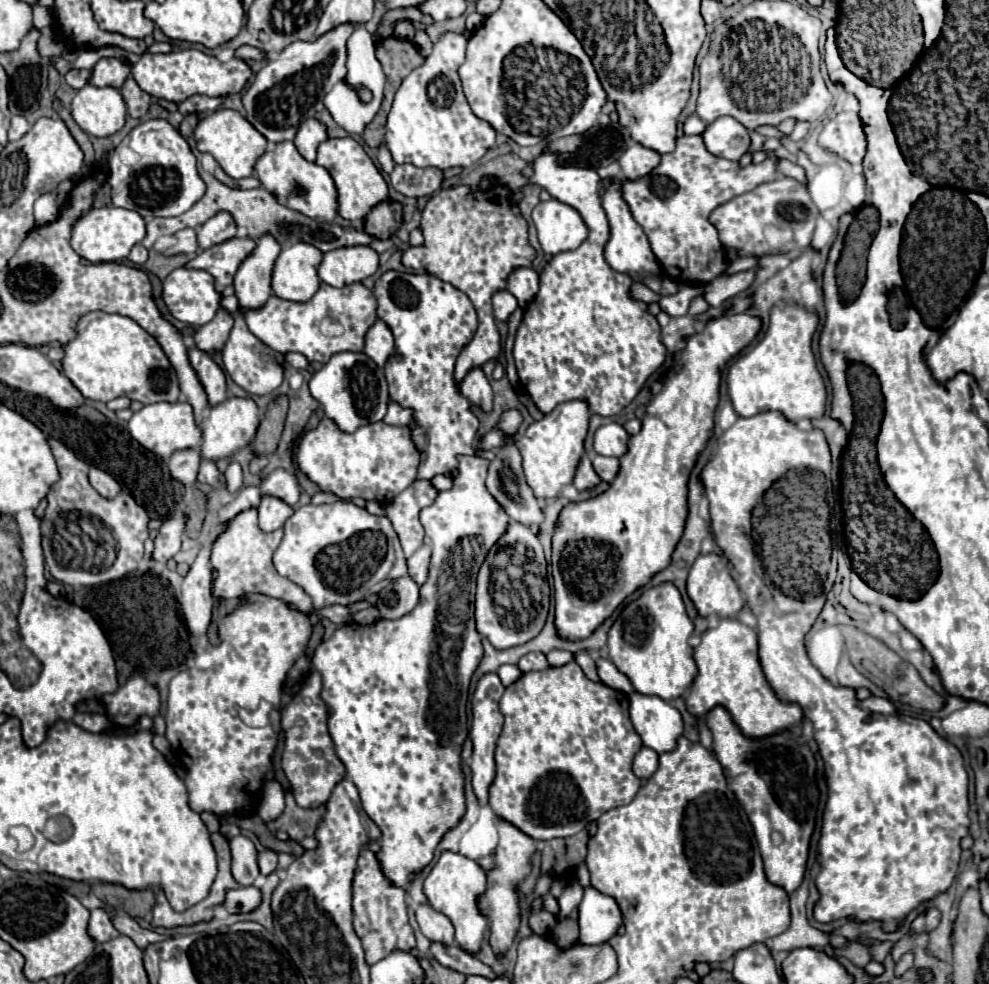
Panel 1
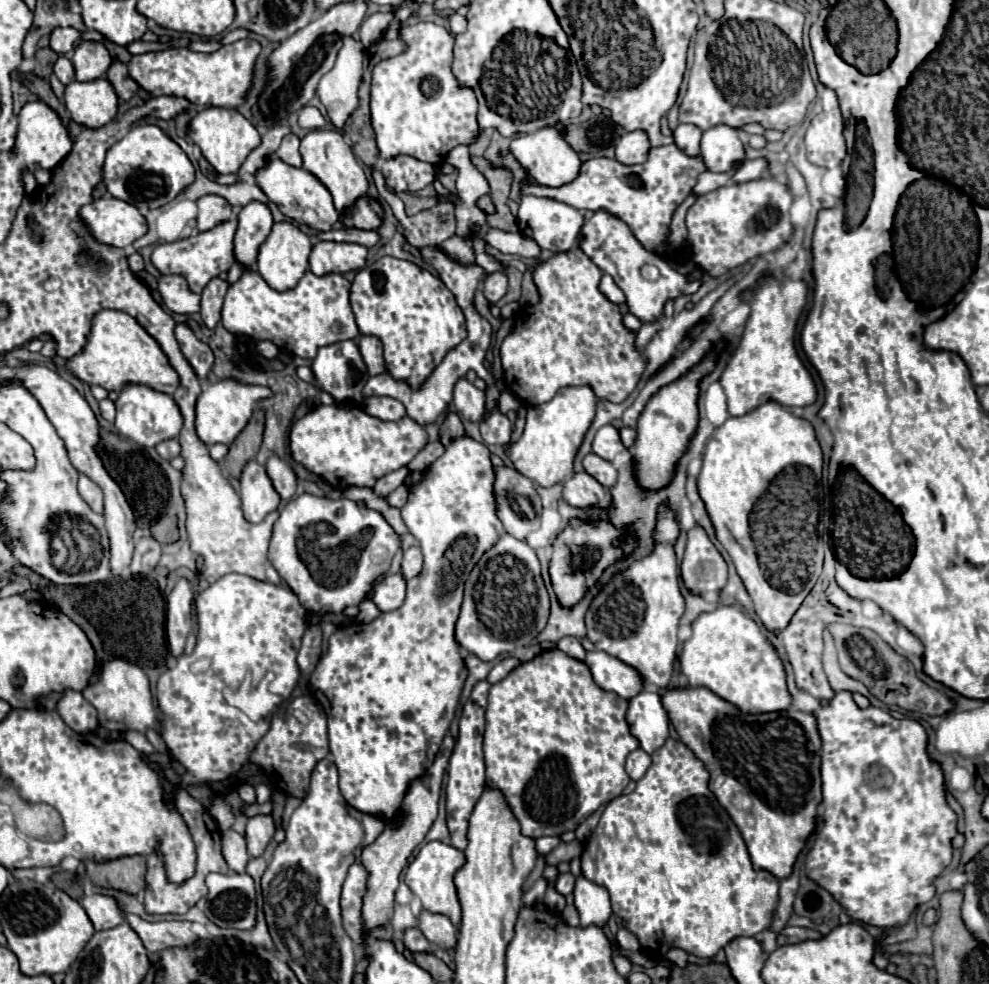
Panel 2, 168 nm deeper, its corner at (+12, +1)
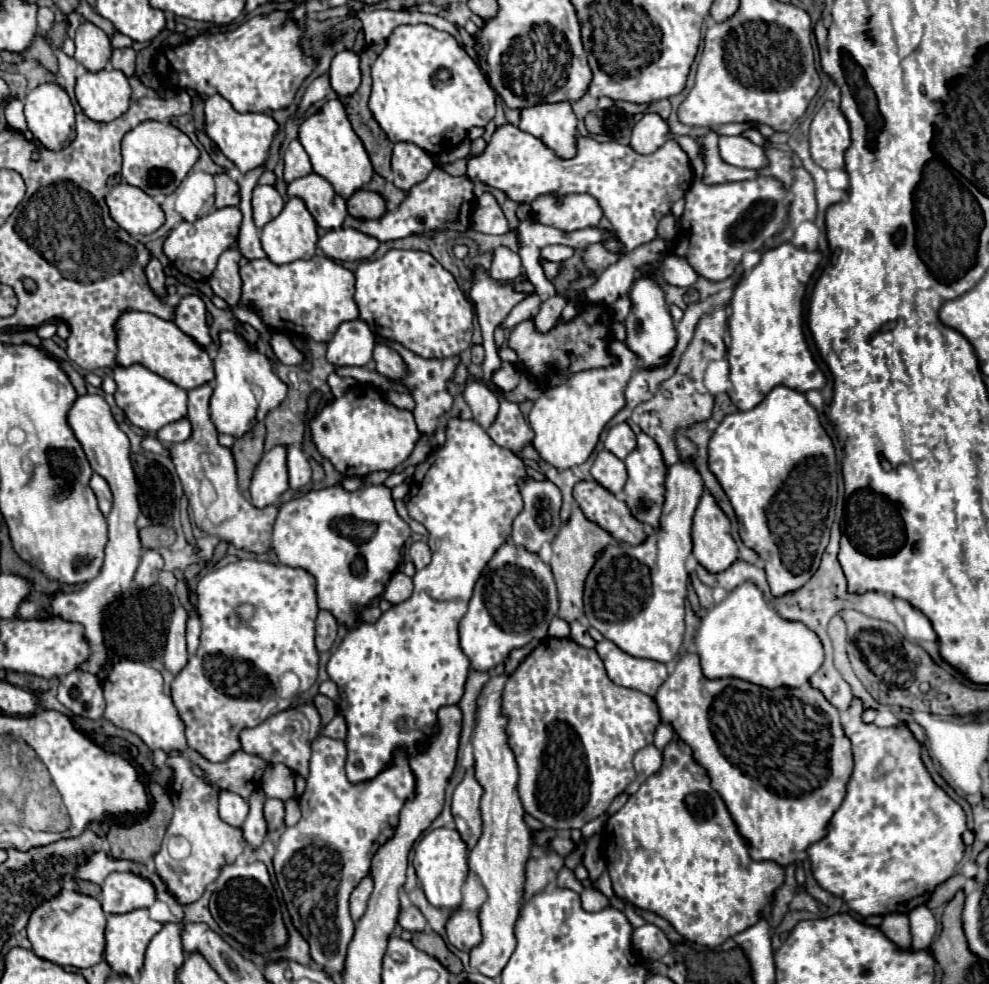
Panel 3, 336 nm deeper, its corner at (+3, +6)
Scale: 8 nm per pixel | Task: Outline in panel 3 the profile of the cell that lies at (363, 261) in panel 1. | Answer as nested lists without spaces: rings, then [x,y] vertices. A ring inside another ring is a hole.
[[[339,228],[339,230],[329,230],[323,238],[319,238],[317,246],[323,250],[327,258],[339,262],[355,262],[373,256],[379,242],[353,228]]]

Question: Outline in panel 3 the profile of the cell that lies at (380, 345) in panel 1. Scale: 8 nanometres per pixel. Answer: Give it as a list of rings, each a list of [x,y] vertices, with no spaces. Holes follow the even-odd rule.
[[[377,342],[373,350],[373,360],[377,366],[377,372],[389,380],[397,380],[405,376],[405,362],[401,360],[399,352],[395,352],[385,342]]]

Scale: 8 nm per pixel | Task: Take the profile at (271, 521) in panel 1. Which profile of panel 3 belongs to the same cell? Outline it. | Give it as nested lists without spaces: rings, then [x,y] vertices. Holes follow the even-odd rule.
[[[275,446],[265,452],[259,460],[253,478],[251,478],[251,504],[255,508],[265,508],[275,504],[279,496],[289,488],[287,482],[287,464],[285,464],[285,448]]]

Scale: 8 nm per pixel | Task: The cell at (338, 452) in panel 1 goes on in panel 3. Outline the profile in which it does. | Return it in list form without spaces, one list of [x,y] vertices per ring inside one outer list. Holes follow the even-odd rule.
[[[357,386],[341,398],[327,404],[309,422],[311,438],[323,458],[327,458],[343,476],[367,476],[377,470],[395,470],[413,452],[421,438],[413,414],[399,410],[381,398],[381,392],[371,386]]]

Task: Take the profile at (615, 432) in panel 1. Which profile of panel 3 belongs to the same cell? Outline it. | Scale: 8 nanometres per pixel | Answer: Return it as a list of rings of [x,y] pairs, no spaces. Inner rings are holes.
[[[623,422],[623,424],[617,424],[613,426],[609,432],[607,432],[607,438],[605,438],[605,448],[615,454],[619,460],[625,460],[627,454],[635,448],[635,434],[633,430]]]

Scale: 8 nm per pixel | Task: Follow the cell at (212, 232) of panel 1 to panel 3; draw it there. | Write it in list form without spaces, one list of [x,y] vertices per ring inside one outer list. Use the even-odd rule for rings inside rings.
[[[215,176],[215,208],[239,206],[239,186],[227,176]]]

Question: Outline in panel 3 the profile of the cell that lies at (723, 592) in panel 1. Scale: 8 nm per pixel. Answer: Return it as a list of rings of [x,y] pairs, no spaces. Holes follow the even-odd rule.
[[[703,494],[693,516],[693,556],[711,574],[725,572],[737,562],[731,524],[711,494]]]

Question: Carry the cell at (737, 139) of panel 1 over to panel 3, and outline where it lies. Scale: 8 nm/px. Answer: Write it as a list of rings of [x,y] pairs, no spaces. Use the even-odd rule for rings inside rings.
[[[719,136],[719,154],[723,162],[739,168],[761,170],[767,164],[763,148],[745,136]]]

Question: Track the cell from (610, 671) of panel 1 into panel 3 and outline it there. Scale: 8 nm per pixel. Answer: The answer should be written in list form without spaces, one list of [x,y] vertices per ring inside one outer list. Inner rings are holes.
[[[603,640],[595,646],[597,654],[601,656],[607,676],[617,686],[639,690],[647,696],[655,696],[659,686],[667,678],[667,666],[659,664],[655,660],[635,658],[623,652],[621,648],[615,648],[611,640]]]

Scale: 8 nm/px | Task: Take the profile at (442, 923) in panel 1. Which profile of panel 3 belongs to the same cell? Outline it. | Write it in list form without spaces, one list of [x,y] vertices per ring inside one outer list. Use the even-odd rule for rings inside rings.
[[[455,910],[447,924],[447,938],[449,942],[463,952],[469,952],[473,946],[477,946],[481,942],[481,928],[479,928],[479,918],[477,912],[469,912],[469,910]]]

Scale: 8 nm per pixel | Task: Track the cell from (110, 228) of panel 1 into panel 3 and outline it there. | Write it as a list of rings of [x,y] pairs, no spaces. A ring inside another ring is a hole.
[[[127,182],[111,188],[105,202],[109,206],[111,218],[131,236],[151,234],[165,222],[161,206],[143,190]]]

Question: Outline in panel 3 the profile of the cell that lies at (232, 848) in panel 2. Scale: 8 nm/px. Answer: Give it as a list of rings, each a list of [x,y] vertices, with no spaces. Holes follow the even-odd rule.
[[[257,788],[249,798],[249,816],[241,826],[243,838],[253,850],[257,850],[267,836],[267,824],[263,820],[263,804],[265,804],[265,792]]]

